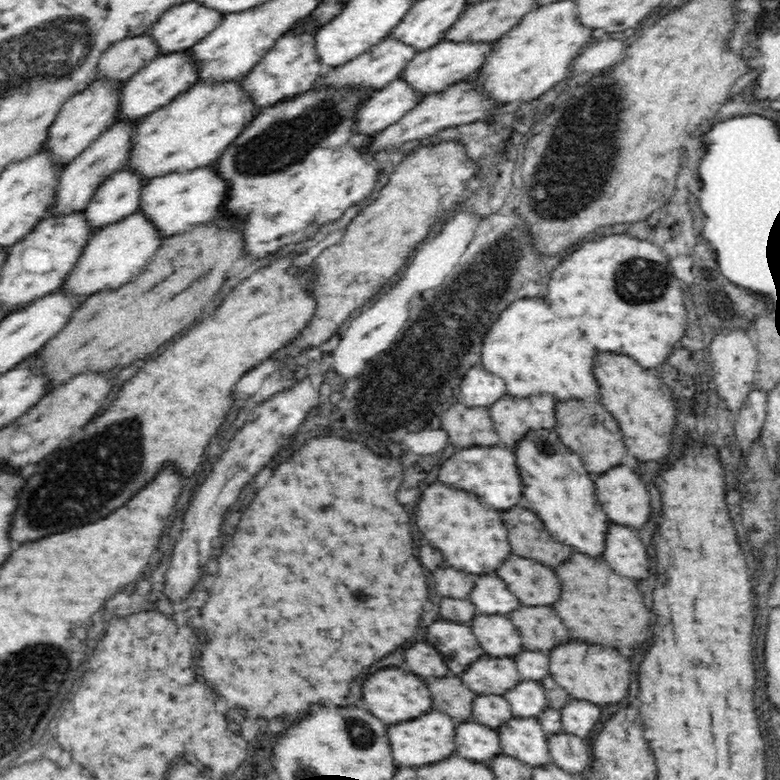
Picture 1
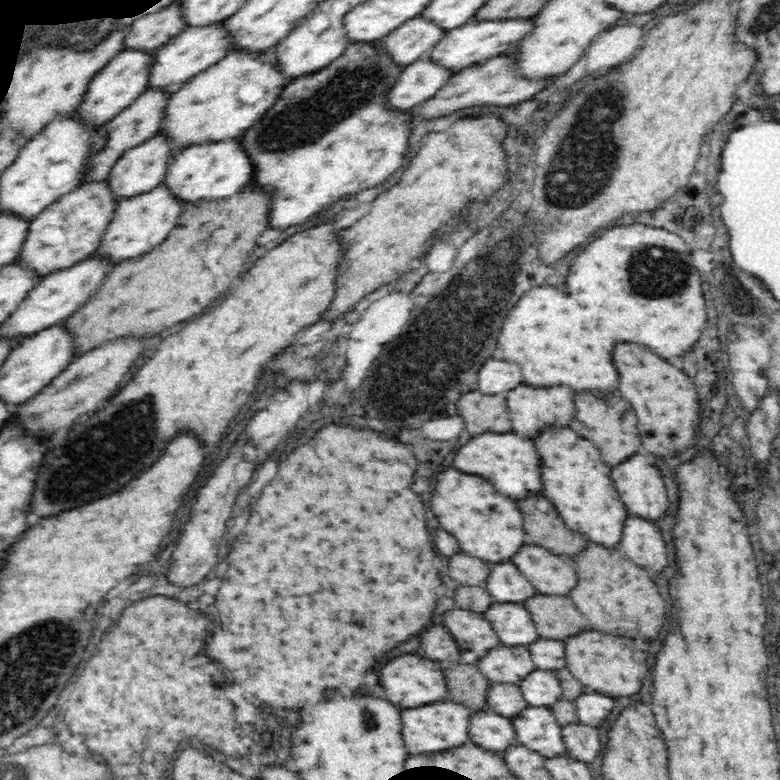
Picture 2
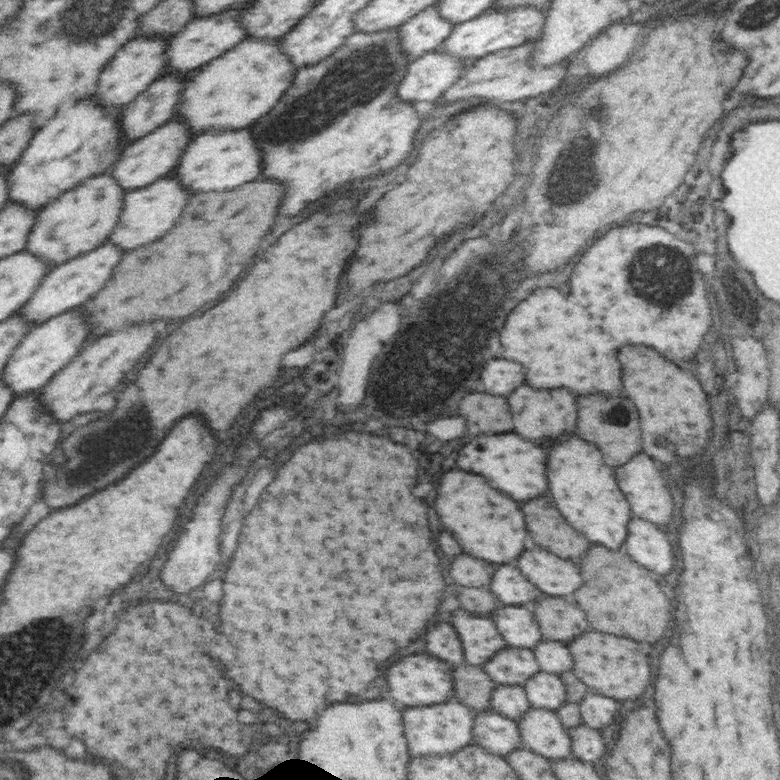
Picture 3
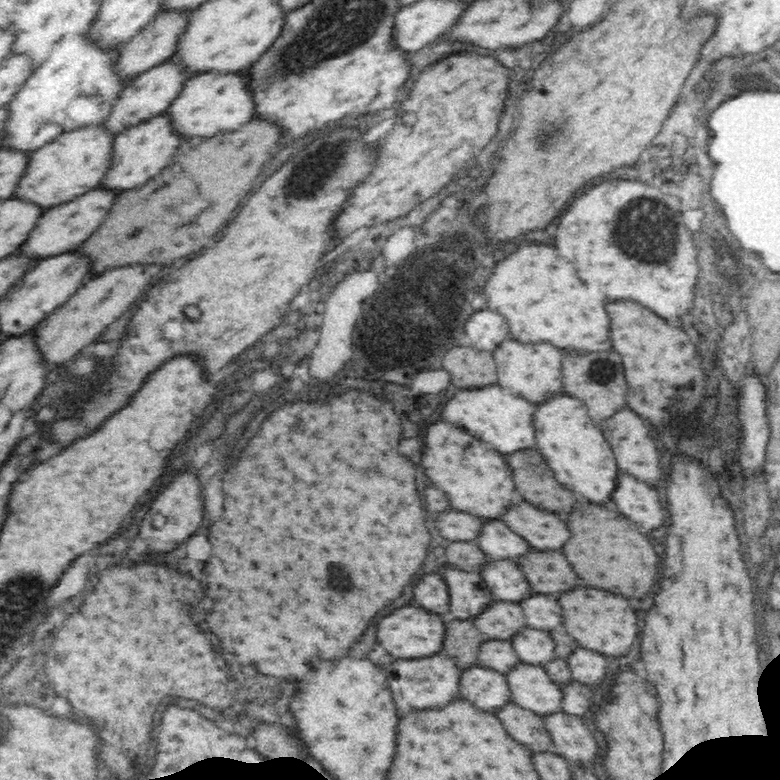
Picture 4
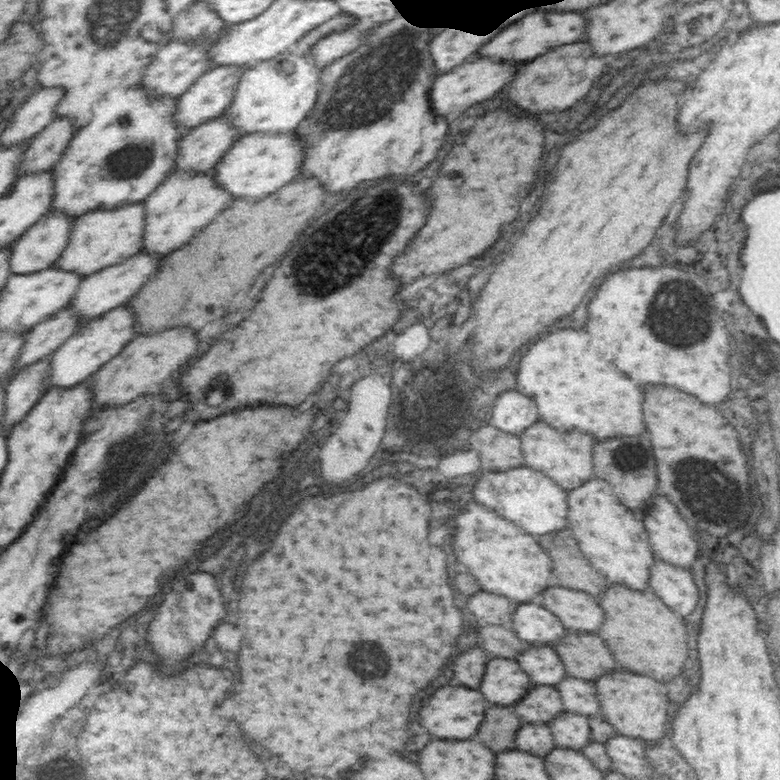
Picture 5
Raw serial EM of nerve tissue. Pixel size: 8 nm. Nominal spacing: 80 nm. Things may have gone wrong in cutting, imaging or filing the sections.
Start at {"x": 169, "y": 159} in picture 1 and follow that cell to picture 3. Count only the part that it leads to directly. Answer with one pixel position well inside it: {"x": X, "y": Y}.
{"x": 233, "y": 92}

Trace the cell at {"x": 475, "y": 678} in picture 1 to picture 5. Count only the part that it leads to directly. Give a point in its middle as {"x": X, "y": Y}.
{"x": 544, "y": 705}

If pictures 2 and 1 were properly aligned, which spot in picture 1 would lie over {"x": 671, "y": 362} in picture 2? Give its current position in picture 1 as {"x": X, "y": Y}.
{"x": 656, "y": 372}

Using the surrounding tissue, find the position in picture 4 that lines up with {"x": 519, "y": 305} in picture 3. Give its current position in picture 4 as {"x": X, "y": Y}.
{"x": 501, "y": 258}

